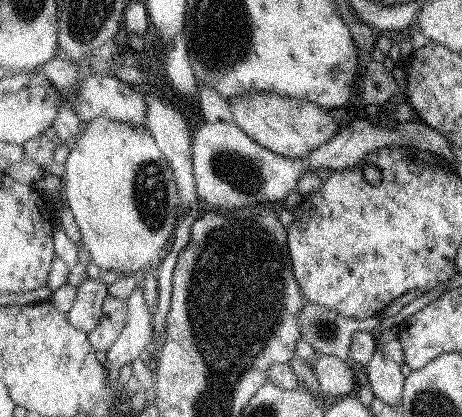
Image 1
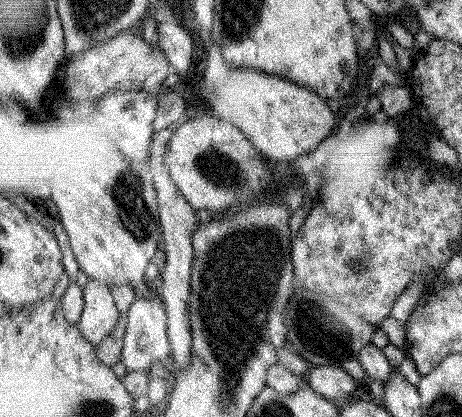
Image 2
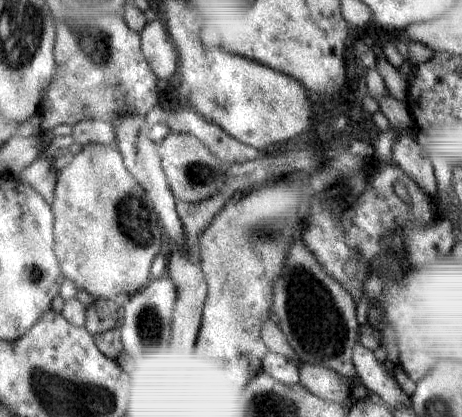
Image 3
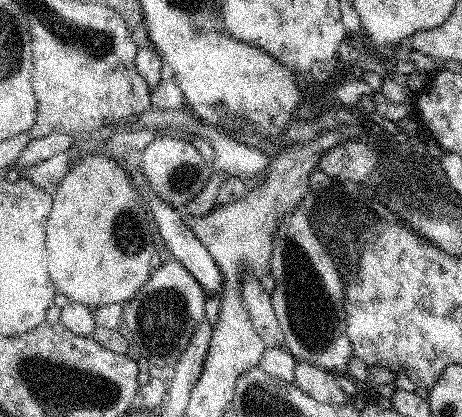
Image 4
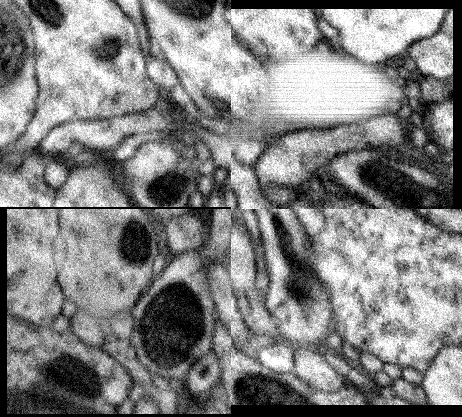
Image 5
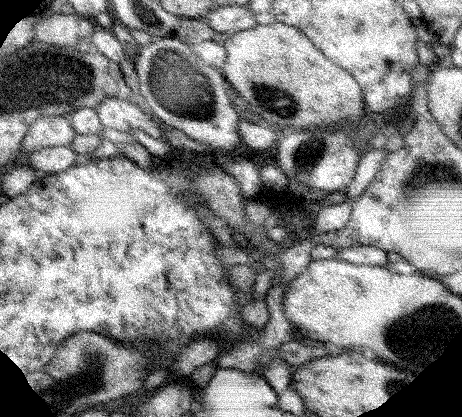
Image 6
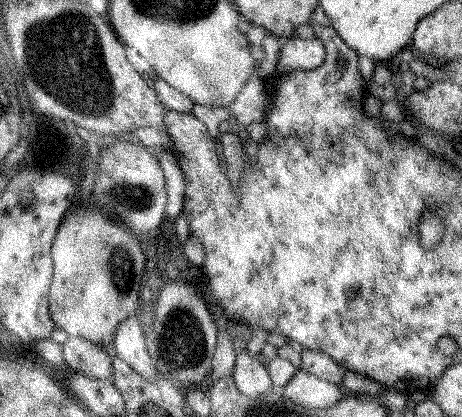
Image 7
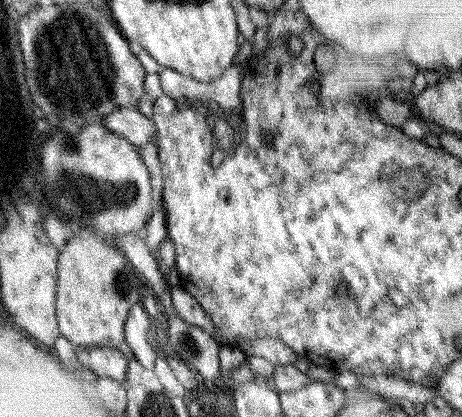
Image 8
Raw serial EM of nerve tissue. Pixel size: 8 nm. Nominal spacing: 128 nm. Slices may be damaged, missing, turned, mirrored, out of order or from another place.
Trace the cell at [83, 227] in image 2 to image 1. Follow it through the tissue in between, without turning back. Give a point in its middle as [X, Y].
[122, 191]

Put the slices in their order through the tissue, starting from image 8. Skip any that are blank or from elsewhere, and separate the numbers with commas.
8, 7, 6, 5, 4, 3, 2, 1

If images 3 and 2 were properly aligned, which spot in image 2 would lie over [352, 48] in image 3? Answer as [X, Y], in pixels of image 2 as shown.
[360, 46]

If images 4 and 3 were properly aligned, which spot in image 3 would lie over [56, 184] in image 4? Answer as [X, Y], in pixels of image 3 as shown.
[57, 180]

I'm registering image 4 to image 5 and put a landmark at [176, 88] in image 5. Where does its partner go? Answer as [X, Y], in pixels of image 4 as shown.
[170, 89]

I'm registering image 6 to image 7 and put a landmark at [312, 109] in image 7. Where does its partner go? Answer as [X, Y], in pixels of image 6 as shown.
[240, 329]

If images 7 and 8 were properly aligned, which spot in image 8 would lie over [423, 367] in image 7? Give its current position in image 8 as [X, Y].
[432, 367]

